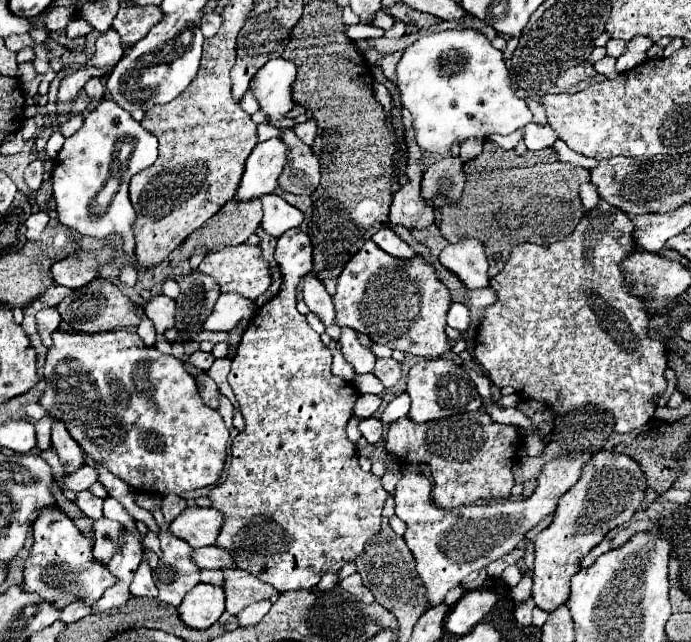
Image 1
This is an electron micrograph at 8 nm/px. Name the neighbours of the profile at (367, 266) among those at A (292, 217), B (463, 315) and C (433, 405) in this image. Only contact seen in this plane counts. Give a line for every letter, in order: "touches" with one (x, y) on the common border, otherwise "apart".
A: apart
B: touches (447, 313)
C: touches (433, 358)

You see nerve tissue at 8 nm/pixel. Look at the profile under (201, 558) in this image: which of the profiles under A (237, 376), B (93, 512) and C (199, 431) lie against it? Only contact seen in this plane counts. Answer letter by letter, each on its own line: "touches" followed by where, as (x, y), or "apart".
A: touches (228, 552)
B: apart
C: apart

